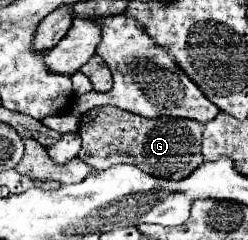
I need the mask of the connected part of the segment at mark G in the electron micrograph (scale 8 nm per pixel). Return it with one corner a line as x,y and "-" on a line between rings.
110,105
94,107
84,113
78,129
82,137
82,149
78,157
92,169
108,169
116,163
132,163
156,177
182,179
204,161
200,153
202,129
204,129
202,123
190,119
174,117
146,119

